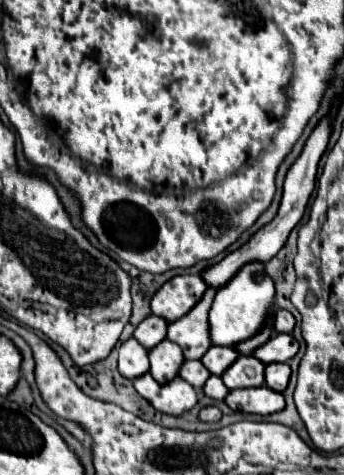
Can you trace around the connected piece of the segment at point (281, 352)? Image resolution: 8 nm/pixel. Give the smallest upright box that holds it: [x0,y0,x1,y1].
[253,333,299,365]

